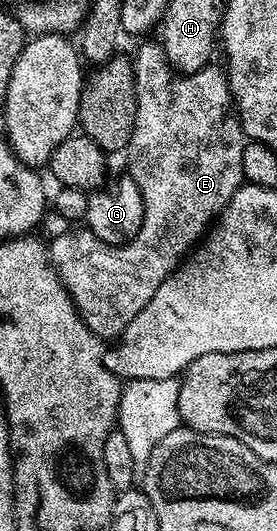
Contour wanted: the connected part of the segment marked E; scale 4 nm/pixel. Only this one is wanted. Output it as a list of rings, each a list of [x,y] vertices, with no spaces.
[[[158,41],[141,43],[139,51],[133,54],[133,65],[135,68],[135,91],[137,92],[137,116],[133,124],[131,143],[127,145],[125,157],[127,157],[128,164],[131,165],[129,177],[135,181],[137,188],[141,188],[143,207],[145,208],[145,216],[143,217],[141,228],[135,238],[132,238],[130,242],[124,242],[121,246],[110,246],[101,240],[97,240],[97,236],[93,236],[93,232],[86,228],[69,228],[64,234],[50,239],[49,242],[51,263],[55,265],[55,270],[59,273],[61,281],[63,281],[63,286],[71,293],[71,299],[75,302],[75,306],[79,309],[79,314],[85,320],[87,327],[104,340],[110,340],[110,338],[118,339],[122,335],[123,329],[129,324],[129,320],[133,320],[133,316],[137,316],[137,312],[147,309],[147,305],[153,300],[157,288],[161,288],[164,280],[172,272],[179,269],[181,263],[190,255],[196,243],[206,235],[209,227],[218,219],[219,214],[229,204],[233,192],[237,192],[239,187],[244,185],[245,182],[241,156],[245,156],[248,139],[245,137],[243,126],[239,122],[239,116],[231,96],[231,86],[227,82],[226,73],[220,67],[218,70],[215,64],[208,64],[202,70],[192,74],[182,73],[172,66],[171,61],[167,59],[162,45]]]

